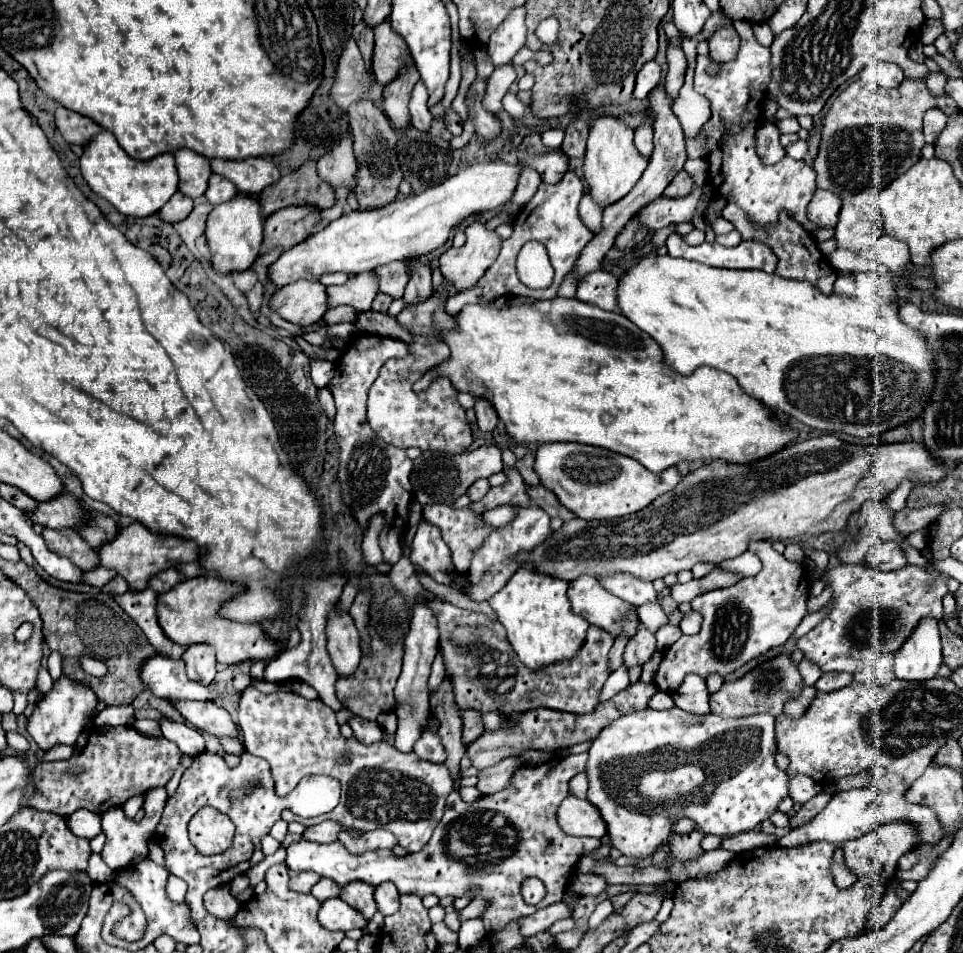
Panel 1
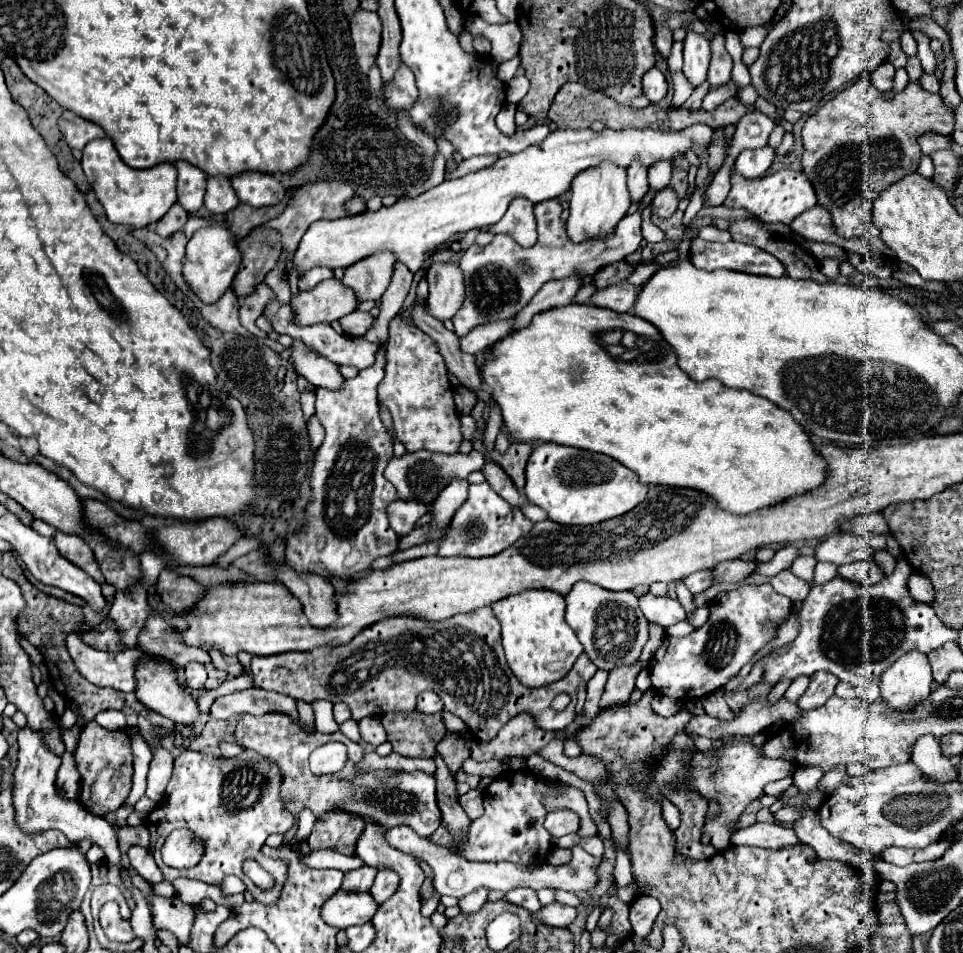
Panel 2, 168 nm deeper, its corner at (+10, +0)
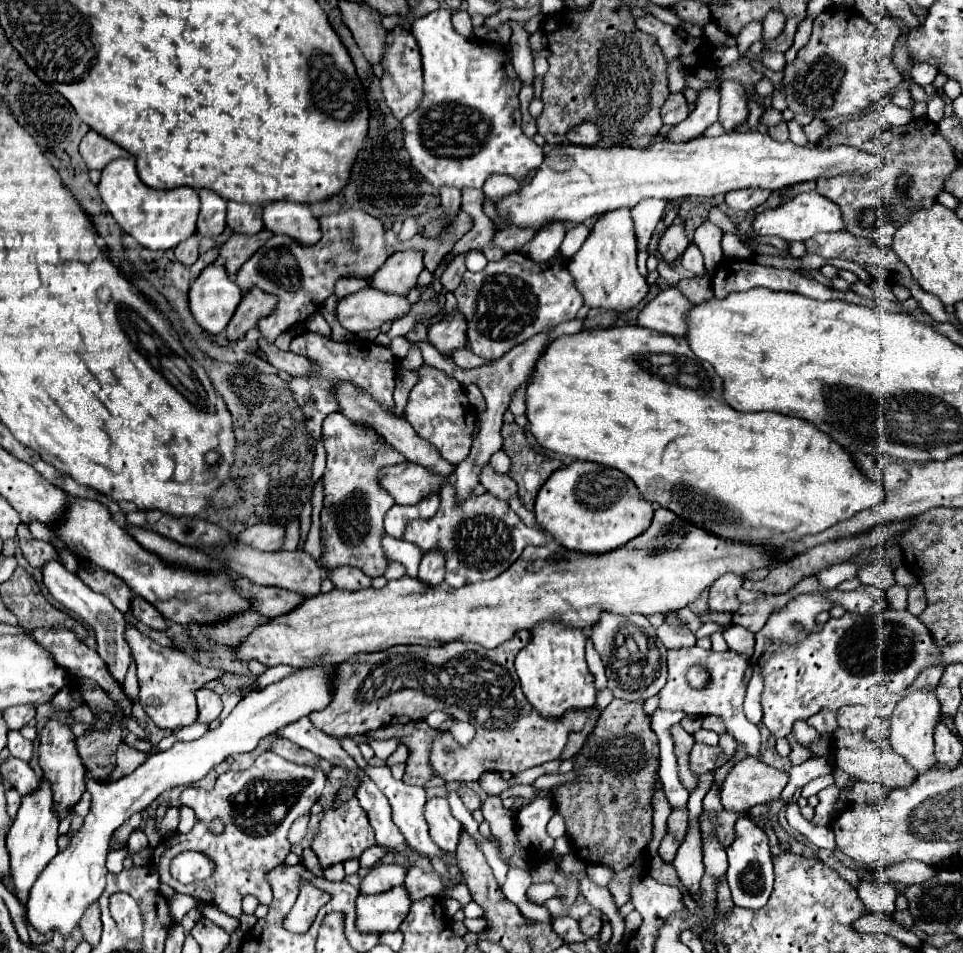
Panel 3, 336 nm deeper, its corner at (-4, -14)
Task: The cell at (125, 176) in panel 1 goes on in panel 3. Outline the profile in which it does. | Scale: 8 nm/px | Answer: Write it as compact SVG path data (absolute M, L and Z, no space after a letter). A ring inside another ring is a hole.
M134 157L114 159L114 163L108 163L102 169L98 189L116 223L146 249L172 249L196 231L200 211L198 191L192 187L176 187L170 191L146 187L136 173Z

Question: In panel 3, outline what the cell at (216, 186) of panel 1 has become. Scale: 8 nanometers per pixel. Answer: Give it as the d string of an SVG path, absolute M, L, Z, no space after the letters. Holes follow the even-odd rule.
M228 201L228 211L226 211L226 225L232 231L238 233L258 233L264 223L262 223L262 207L260 205L250 205L250 203L234 203Z

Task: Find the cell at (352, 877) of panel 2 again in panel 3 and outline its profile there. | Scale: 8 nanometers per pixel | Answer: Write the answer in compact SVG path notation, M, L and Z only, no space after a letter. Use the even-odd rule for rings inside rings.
M380 863L376 865L360 883L360 893L364 895L378 895L384 891L402 885L406 877L406 867L398 863Z

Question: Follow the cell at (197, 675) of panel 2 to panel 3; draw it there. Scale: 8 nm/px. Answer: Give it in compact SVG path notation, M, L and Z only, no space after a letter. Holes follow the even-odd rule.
M198 689L196 691L196 699L198 699L198 721L206 721L206 723L212 723L214 719L218 719L220 711L222 711L222 701L220 701L220 695L214 693L212 689Z

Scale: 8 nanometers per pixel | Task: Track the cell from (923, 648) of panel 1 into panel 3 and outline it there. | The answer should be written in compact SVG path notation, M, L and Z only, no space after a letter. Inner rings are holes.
M922 689L922 691L912 691L908 693L894 709L892 713L892 733L890 733L890 743L892 749L900 755L904 755L910 765L916 767L918 773L924 773L928 769L934 769L934 739L932 733L938 725L940 719L940 703L936 697L934 689Z

